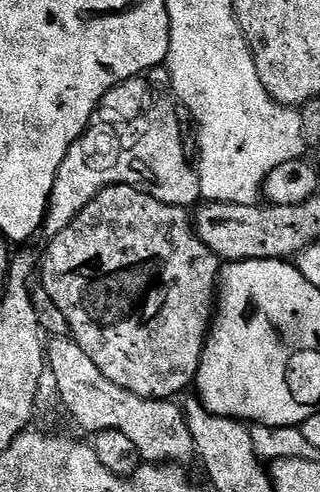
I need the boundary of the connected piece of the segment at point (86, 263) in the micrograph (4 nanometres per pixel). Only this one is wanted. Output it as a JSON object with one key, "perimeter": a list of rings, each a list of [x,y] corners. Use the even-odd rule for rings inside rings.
{"perimeter":[[[112,185],[102,191],[83,211],[77,216],[58,237],[48,242],[49,250],[39,265],[39,281],[55,299],[55,307],[63,311],[63,315],[69,324],[69,331],[79,348],[85,352],[87,359],[111,379],[119,387],[131,391],[140,397],[149,397],[152,401],[168,401],[176,398],[176,393],[181,393],[185,388],[192,386],[197,379],[201,352],[205,349],[205,338],[211,328],[211,306],[215,301],[215,290],[219,285],[219,274],[222,262],[202,243],[193,231],[193,224],[188,212],[180,205],[168,205],[159,203],[151,194],[146,193],[144,188],[136,185]]]}

